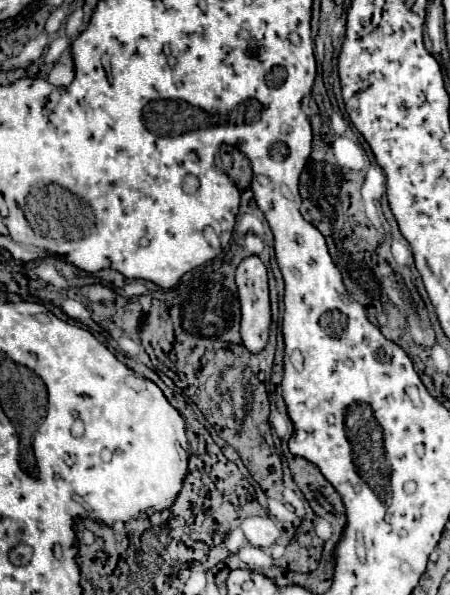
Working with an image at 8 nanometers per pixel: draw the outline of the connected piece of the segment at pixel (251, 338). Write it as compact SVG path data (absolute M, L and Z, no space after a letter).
M247 256L237 266L237 292L241 302L241 338L251 352L261 352L269 338L271 308L267 268L257 256Z

